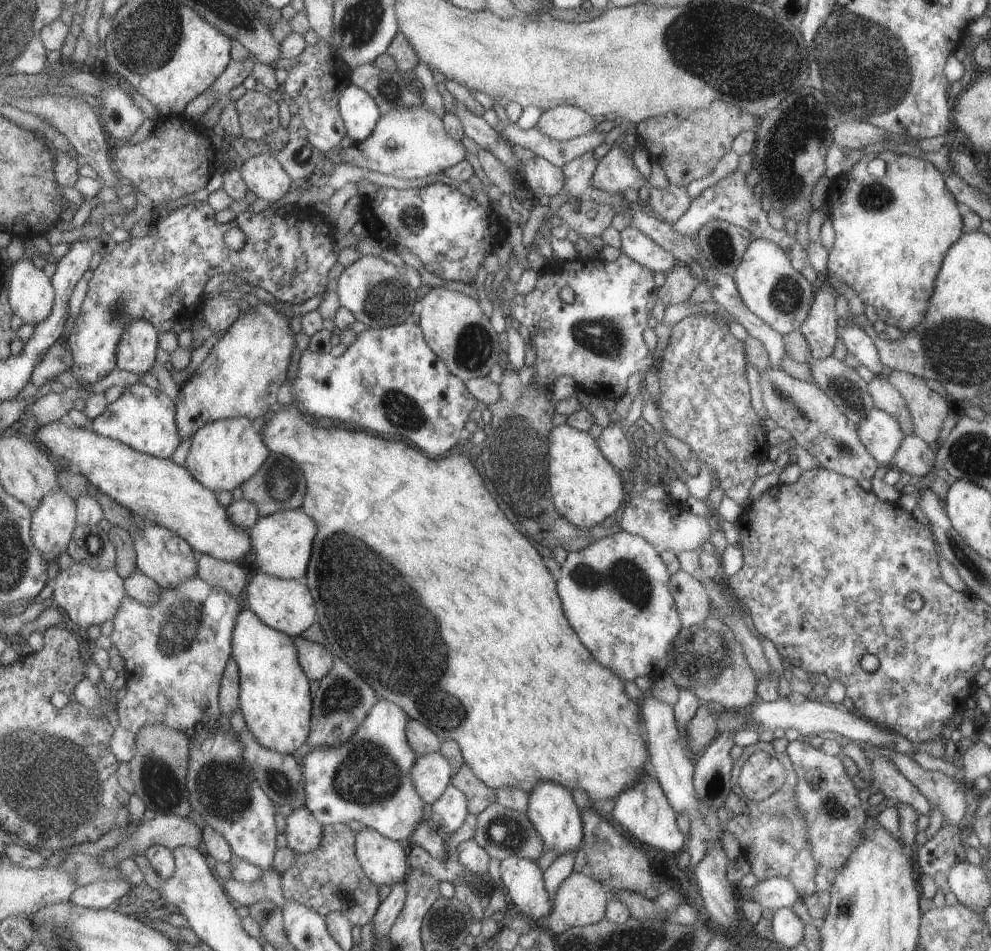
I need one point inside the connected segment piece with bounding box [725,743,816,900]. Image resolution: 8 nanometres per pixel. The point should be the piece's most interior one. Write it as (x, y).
(773, 838)

